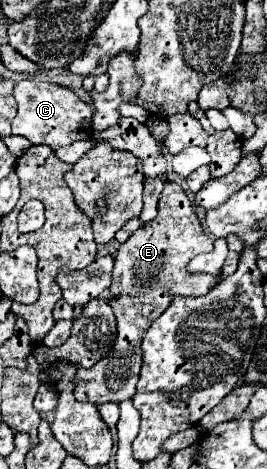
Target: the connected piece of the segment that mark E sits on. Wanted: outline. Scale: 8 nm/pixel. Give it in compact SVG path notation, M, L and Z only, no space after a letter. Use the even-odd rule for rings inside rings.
M164 182L164 188L166 190L162 190L158 200L158 216L152 222L140 226L138 232L120 244L116 252L108 304L116 316L118 338L110 356L102 358L90 370L78 368L74 378L74 396L80 402L102 404L106 400L130 400L136 392L142 364L140 342L150 324L170 306L174 294L184 297L206 295L222 280L221 274L218 277L208 273L190 276L186 272L186 264L194 254L212 252L214 240L202 230L186 192L180 190L176 182Z

